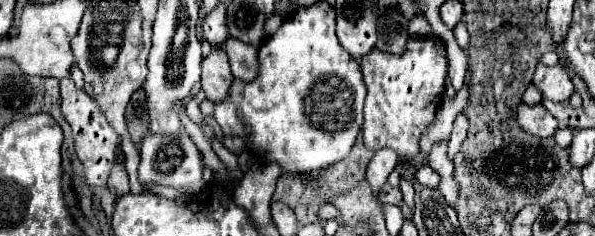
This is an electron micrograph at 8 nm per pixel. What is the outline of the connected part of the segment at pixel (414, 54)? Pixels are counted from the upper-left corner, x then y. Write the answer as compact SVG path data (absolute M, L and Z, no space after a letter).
M410 38L406 54L394 56L380 50L360 58L364 82L368 88L364 106L364 144L370 150L392 148L400 158L420 152L418 140L424 128L430 126L436 108L440 106L444 80L448 74L446 48L440 38Z

